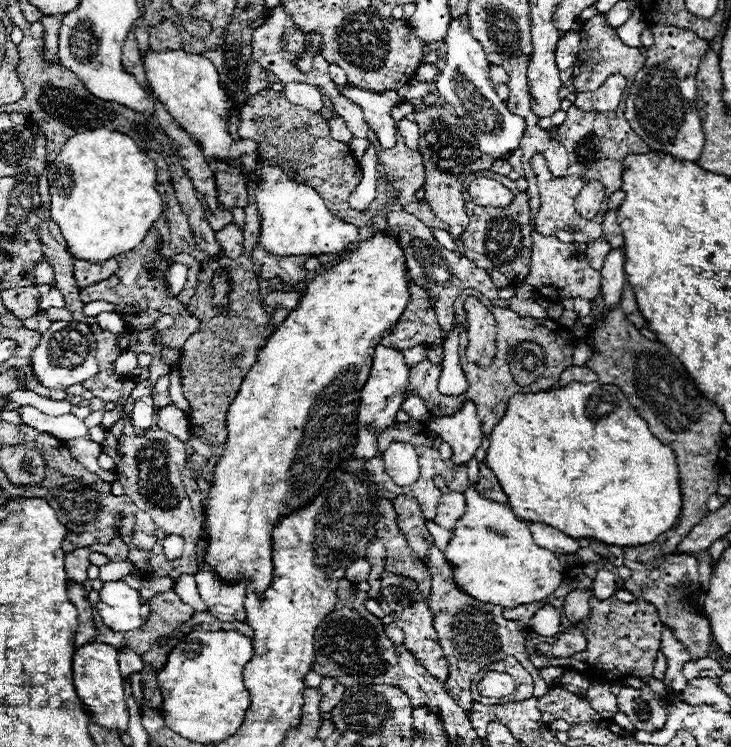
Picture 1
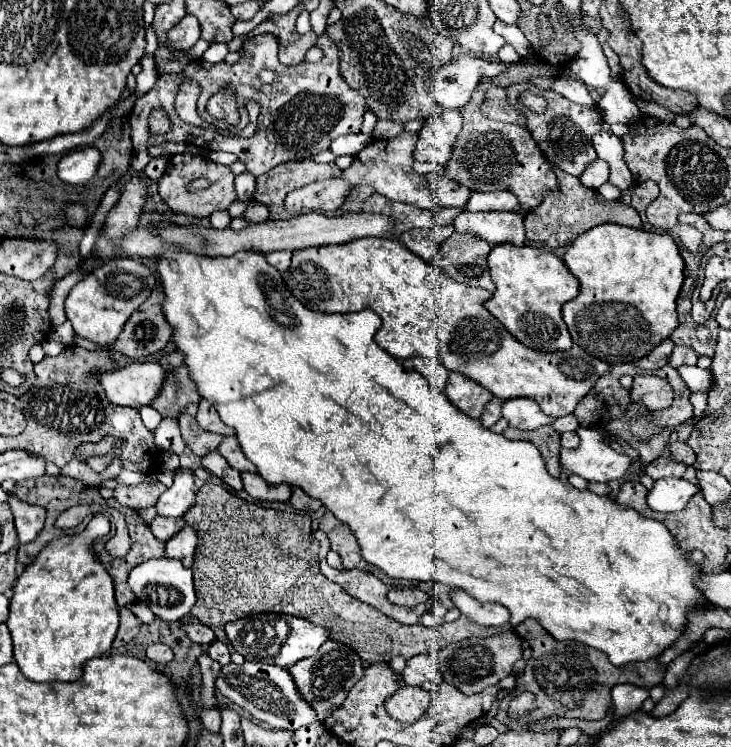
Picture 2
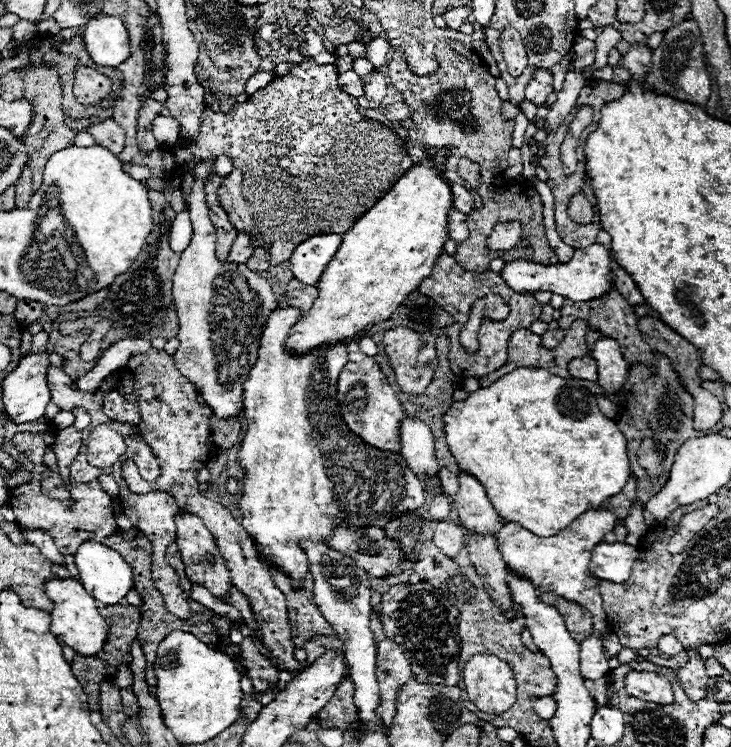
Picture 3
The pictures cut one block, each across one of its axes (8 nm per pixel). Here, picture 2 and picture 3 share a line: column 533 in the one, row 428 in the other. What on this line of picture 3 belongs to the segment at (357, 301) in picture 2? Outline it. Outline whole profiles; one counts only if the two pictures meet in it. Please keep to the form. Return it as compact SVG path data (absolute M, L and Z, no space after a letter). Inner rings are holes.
M356 342L348 344L348 362L342 368L336 384L336 398L340 402L340 414L346 426L356 436L360 436L366 444L378 450L386 450L386 452L400 450L400 422L402 418L406 418L402 404L394 388L386 382L386 376L382 374L378 362L362 354Z

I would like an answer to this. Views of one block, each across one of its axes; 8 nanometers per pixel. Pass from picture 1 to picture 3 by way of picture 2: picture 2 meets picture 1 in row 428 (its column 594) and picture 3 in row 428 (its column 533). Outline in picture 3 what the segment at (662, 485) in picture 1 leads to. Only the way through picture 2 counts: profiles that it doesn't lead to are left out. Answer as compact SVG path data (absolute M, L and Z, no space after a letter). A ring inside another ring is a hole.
M518 368L518 370L512 370L510 374L502 376L494 384L490 384L486 388L480 388L476 392L470 392L466 400L454 402L444 414L444 432L446 432L446 444L452 452L452 456L456 458L456 464L458 464L460 472L472 474L476 480L482 482L482 486L488 494L494 510L498 512L498 516L502 516L506 522L518 522L526 530L530 530L538 536L554 536L560 530L564 530L566 526L570 526L586 510L602 506L610 496L618 494L622 490L622 486L626 486L628 476L630 476L630 460L628 460L628 452L626 452L626 438L622 436L616 422L608 420L598 410L596 396L588 388L584 388L582 380L560 378L560 376L550 374L544 368Z

